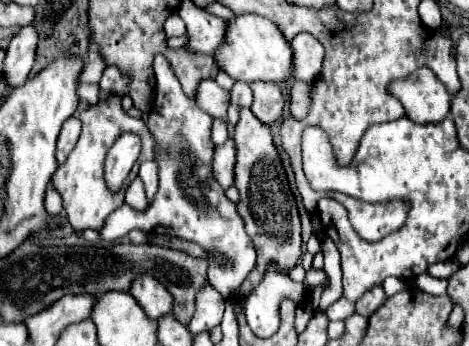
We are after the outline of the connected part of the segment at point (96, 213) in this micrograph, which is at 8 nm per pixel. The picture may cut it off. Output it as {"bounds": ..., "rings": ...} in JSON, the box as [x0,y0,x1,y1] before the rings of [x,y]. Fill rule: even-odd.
{"bounds":[52,96,158,230],"rings":[[[110,96],[108,100],[104,102],[98,102],[96,106],[90,106],[88,110],[84,110],[80,114],[80,122],[82,122],[82,134],[80,134],[80,140],[76,144],[76,148],[70,152],[68,160],[58,166],[56,174],[52,176],[52,184],[54,188],[60,192],[62,196],[62,204],[64,204],[64,210],[66,210],[66,216],[70,220],[70,224],[74,226],[74,230],[86,230],[86,228],[94,228],[94,230],[100,230],[100,226],[104,224],[104,218],[114,212],[116,208],[120,208],[124,204],[124,192],[126,192],[126,186],[136,178],[138,174],[138,168],[144,160],[156,160],[156,154],[158,154],[158,148],[156,148],[156,142],[152,138],[152,134],[148,132],[146,128],[146,122],[144,120],[136,120],[136,118],[130,118],[122,106],[120,106],[120,96]],[[122,132],[136,132],[140,134],[144,146],[142,146],[142,152],[140,152],[140,158],[136,160],[130,176],[128,176],[128,182],[124,184],[124,188],[116,194],[112,194],[108,188],[106,188],[106,182],[104,182],[104,156],[106,152],[110,150],[112,142],[116,142],[116,138],[122,134]]]}

